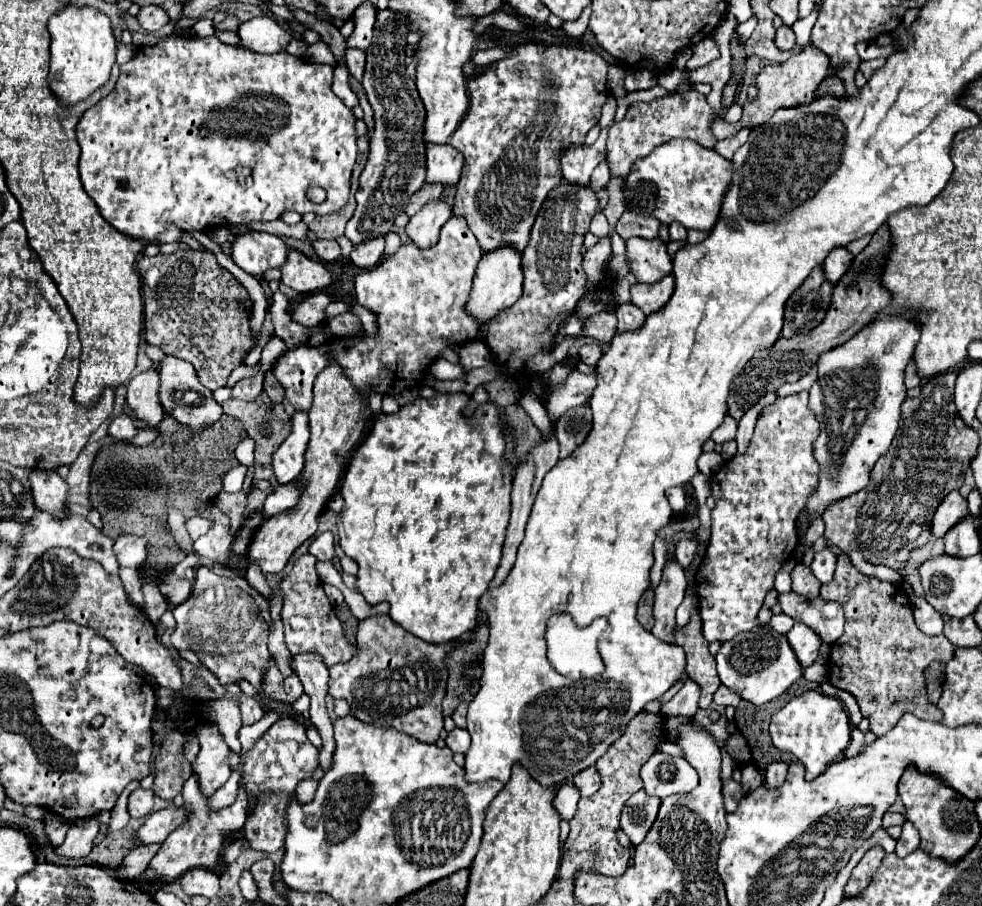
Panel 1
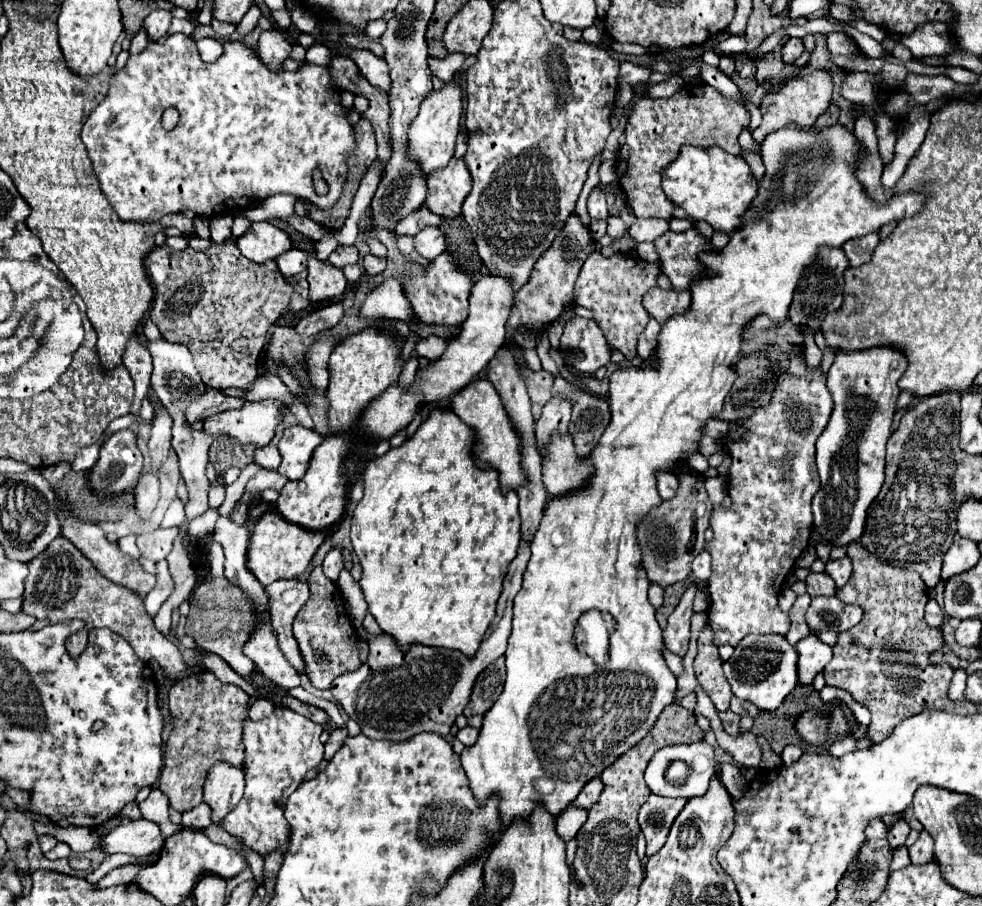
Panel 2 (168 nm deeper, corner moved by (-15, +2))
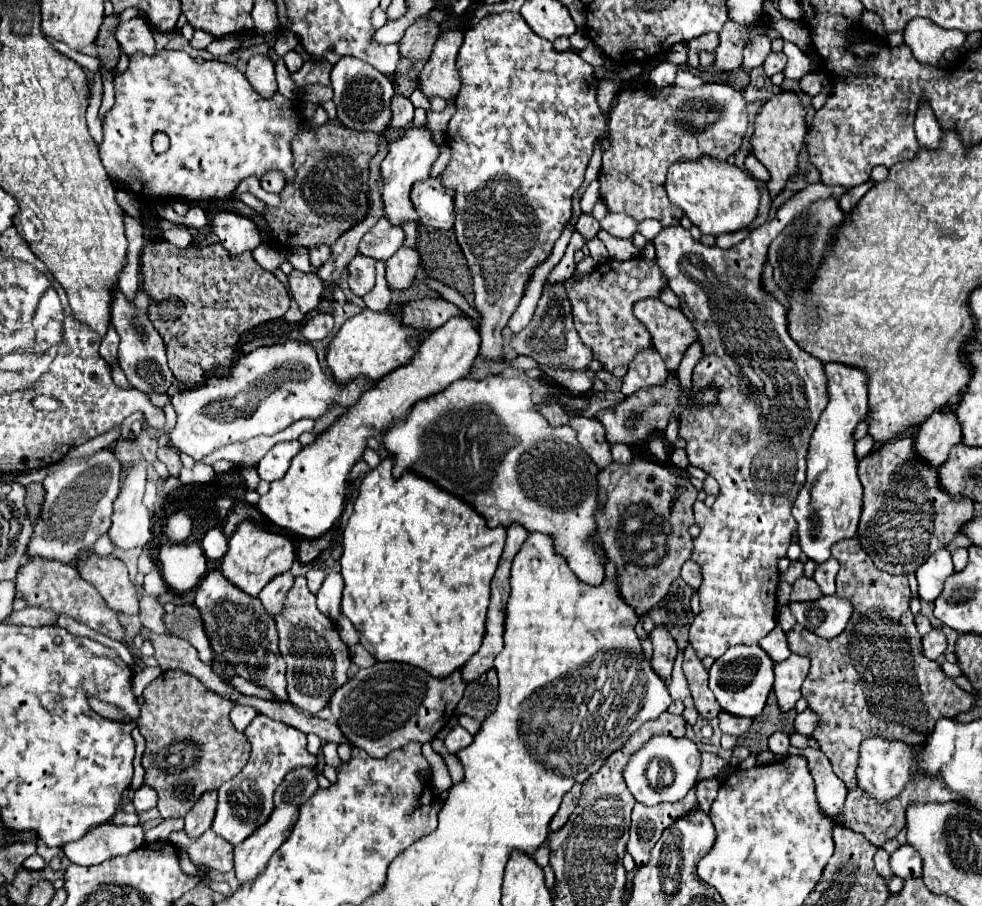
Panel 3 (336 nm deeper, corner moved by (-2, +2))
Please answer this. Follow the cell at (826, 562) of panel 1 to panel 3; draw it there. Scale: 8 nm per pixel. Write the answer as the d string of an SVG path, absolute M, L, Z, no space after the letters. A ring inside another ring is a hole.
M829 558L827 562L819 564L813 578L821 586L823 594L835 594L835 576L839 572L839 562L835 558Z

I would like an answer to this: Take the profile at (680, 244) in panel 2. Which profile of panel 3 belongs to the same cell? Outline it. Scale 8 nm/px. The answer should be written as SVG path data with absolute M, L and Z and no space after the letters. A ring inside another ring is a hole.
M815 182L811 186L807 186L805 190L797 192L797 196L789 198L775 214L775 218L767 220L763 226L755 228L741 244L733 246L733 248L719 248L719 246L703 246L701 242L695 242L689 234L689 230L681 228L681 226L667 226L663 228L663 232L659 232L659 236L653 240L653 246L657 250L657 264L661 268L661 272L667 276L667 284L669 288L677 294L679 298L679 310L693 322L695 330L697 330L697 340L703 344L703 356L699 360L699 364L695 366L693 370L693 392L705 388L705 386L715 386L719 388L719 402L717 406L711 406L711 408L699 408L697 412L683 412L681 420L679 420L679 426L681 426L681 436L687 440L687 456L689 456L689 464L693 466L699 466L703 468L705 472L709 472L711 476L715 476L715 480L719 482L721 486L721 492L713 504L713 508L709 510L703 510L700 512L700 501L696 501L693 506L695 524L701 528L701 534L693 540L693 554L691 554L691 560L697 562L703 570L703 582L697 590L699 594L699 602L701 602L701 612L695 616L691 628L689 628L689 642L693 644L695 652L699 658L705 658L705 656L713 656L713 658L719 658L723 656L723 652L729 648L729 646L735 646L735 644L757 644L765 634L769 634L773 628L775 628L775 612L777 612L777 600L775 600L775 590L779 586L779 570L777 570L777 562L787 554L787 548L791 544L791 536L793 532L797 530L797 522L795 518L791 516L791 506L799 494L799 490L803 488L805 484L805 454L807 454L807 446L809 446L809 440L811 440L811 434L815 430L815 424L821 416L821 412L825 410L827 406L827 380L825 380L825 372L823 372L823 366L821 366L821 360L817 360L815 356L807 354L789 334L787 330L787 310L781 302L775 302L771 300L771 296L761 288L761 272L763 272L763 264L767 262L767 248L769 244L773 242L773 238L787 226L791 224L803 210L809 208L809 204L817 202L817 200L825 200L825 198L835 198L839 200L845 192L849 192L849 188L841 188L841 186L827 186L823 182Z

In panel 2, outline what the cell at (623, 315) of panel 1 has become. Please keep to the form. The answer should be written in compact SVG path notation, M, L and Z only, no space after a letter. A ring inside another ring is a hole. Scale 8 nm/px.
M650 318L646 330L642 332L640 340L638 340L638 356L642 358L642 362L646 364L648 360L652 360L652 356L656 356L656 344L658 344L658 334L660 334L660 324Z

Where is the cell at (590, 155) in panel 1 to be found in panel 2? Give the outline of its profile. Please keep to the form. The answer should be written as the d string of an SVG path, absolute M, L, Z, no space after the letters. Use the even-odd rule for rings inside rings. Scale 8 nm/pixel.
M594 188L592 194L590 194L590 198L588 198L588 212L590 212L592 218L598 218L598 220L606 220L608 218L606 198L600 192L600 188Z

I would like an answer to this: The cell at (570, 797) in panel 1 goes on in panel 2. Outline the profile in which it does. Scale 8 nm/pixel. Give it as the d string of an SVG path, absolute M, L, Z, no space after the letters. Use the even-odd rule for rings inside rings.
M568 806L568 810L564 810L560 814L560 818L556 820L556 828L558 828L556 832L560 834L560 838L564 842L572 840L578 834L580 826L584 824L586 816L588 816L588 810L582 810L582 808L576 808L576 806Z

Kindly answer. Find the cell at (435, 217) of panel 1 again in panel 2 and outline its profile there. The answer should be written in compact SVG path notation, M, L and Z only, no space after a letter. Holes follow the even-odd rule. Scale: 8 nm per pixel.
M424 228L414 236L414 248L424 260L434 260L446 250L446 240L440 228Z

